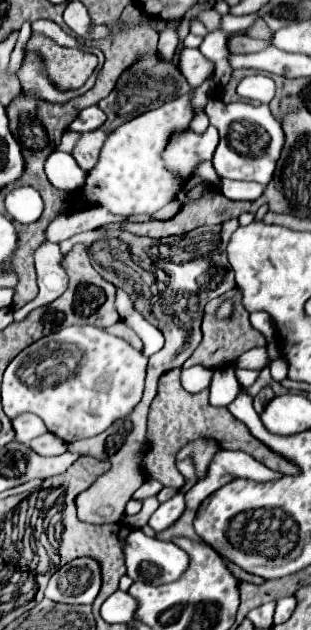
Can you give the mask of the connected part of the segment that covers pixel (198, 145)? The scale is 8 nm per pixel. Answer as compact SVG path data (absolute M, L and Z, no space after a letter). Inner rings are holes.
M209 126L203 136L195 134L193 130L187 130L171 138L171 144L163 154L163 160L169 170L177 172L183 178L191 178L195 164L201 160L209 160L215 154L217 144L219 132L215 126Z

